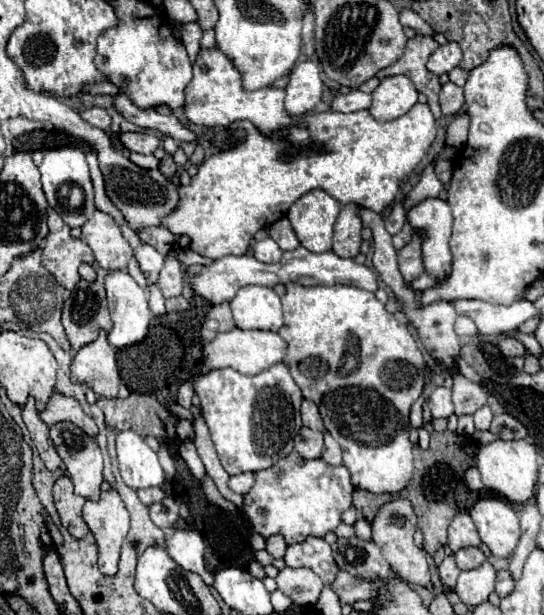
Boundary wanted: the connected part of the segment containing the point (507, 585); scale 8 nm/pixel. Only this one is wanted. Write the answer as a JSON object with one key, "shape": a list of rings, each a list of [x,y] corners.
{"shape":[[[498,572],[498,576],[496,576],[496,594],[498,594],[500,598],[504,598],[504,596],[508,596],[512,590],[514,590],[514,580],[512,580],[510,572]]]}

